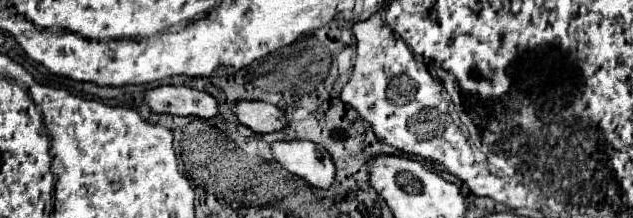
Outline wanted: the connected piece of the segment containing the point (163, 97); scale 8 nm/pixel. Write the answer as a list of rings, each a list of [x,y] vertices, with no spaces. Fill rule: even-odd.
[[[155,87],[143,93],[143,103],[149,105],[153,113],[169,115],[195,115],[195,117],[215,117],[217,101],[189,87]]]

